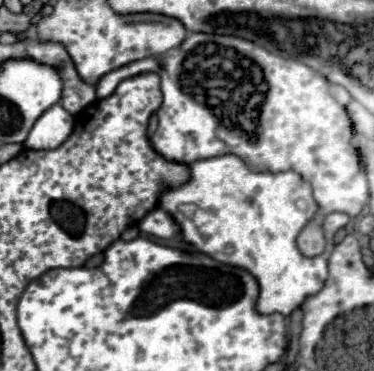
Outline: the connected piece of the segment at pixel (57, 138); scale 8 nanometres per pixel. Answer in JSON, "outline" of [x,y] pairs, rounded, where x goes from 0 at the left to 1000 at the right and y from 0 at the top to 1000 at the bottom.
{"outline":[[[144,283],[128,294],[80,353],[64,396],[75,402],[150,402],[160,396],[198,348],[198,315],[166,294],[166,283]]]}

